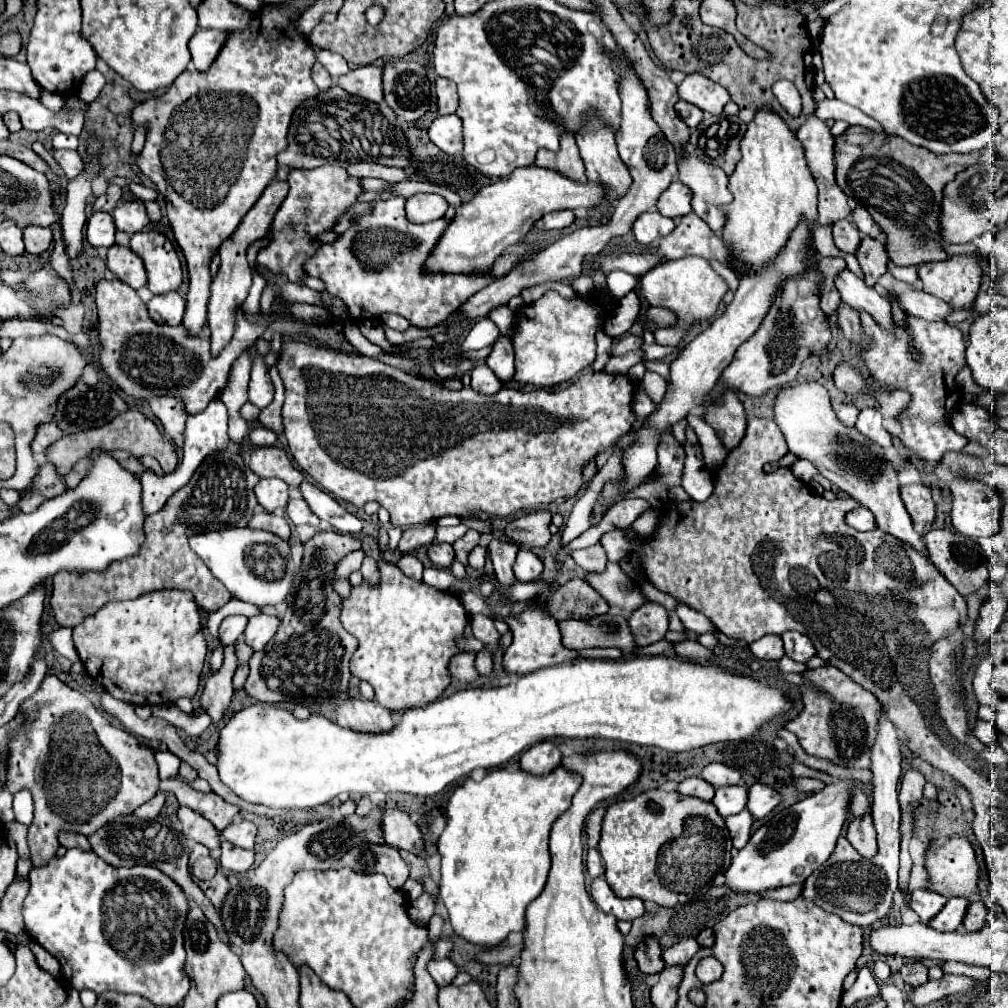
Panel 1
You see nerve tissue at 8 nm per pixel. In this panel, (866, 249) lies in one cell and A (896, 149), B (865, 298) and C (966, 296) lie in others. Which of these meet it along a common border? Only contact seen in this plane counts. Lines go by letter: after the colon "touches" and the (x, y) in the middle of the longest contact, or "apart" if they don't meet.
A: touches (887, 253)
B: touches (866, 283)
C: apart

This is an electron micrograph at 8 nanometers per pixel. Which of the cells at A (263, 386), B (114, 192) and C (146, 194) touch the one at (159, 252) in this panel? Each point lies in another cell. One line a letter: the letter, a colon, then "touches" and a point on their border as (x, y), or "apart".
A: apart
B: apart
C: apart

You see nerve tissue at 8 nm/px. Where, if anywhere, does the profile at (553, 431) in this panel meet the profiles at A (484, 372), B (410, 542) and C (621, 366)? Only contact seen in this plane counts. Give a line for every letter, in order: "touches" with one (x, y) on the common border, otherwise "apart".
A: touches (485, 394)
B: touches (415, 525)
C: touches (612, 373)

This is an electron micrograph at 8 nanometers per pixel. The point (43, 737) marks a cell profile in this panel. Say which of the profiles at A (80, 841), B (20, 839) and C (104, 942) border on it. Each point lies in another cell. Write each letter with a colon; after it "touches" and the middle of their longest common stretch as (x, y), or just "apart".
A: touches (69, 831)
B: touches (27, 842)
C: touches (45, 862)

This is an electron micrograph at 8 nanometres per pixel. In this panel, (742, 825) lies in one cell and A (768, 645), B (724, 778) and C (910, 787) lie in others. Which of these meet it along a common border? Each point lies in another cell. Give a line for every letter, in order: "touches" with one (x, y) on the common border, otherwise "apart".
A: apart
B: apart
C: apart

